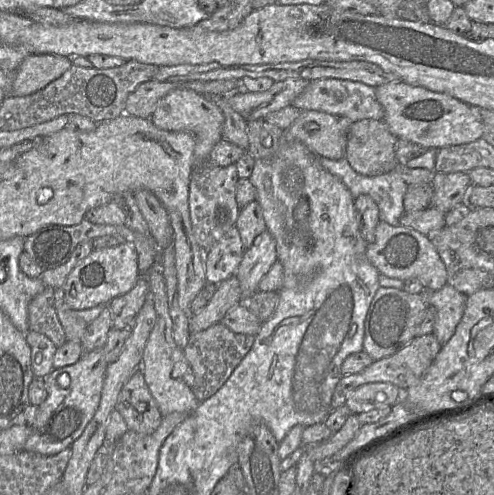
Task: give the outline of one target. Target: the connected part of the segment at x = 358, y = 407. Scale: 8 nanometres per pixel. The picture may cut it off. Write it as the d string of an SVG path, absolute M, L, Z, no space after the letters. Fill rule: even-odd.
M373 382L352 391L345 405L352 413L360 414L373 409L393 406L402 396L402 390L389 382Z

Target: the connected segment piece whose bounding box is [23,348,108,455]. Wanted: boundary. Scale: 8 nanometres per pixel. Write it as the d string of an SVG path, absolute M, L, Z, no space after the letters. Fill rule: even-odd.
M99 348L83 353L76 363L54 368L44 376L43 382L47 396L37 407L32 431L23 450L41 455L55 455L70 447L82 434L98 408L107 367L103 348Z

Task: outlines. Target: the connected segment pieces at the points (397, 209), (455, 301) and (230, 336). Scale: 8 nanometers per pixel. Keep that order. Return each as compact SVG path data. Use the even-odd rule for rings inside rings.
M319 157L319 161L326 171L344 183L354 198L362 194L370 196L379 208L379 220L399 226L408 187L400 175L392 171L378 176L365 176L356 172L346 158L332 160Z
M446 283L437 291L426 291L428 307L436 310L433 334L443 346L453 336L465 309L467 295Z
M221 322L213 324L203 331L190 333L183 353L193 371L194 384L191 390L199 403L210 398L222 387L234 369L249 352L254 339L252 335L232 332Z

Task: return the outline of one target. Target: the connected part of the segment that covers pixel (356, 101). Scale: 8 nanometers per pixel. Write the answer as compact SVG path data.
M326 78L312 80L292 105L301 111L319 111L346 117L353 123L363 119L384 119L384 109L376 98L375 88L361 82Z

